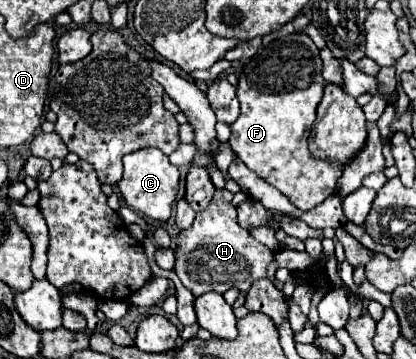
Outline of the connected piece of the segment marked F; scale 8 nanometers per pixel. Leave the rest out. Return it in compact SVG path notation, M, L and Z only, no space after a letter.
M302 32L276 38L260 48L258 54L244 64L236 86L242 112L232 124L230 148L250 170L278 188L300 210L312 210L336 194L338 178L342 176L338 164L314 160L306 144L324 86L320 50L312 38Z

